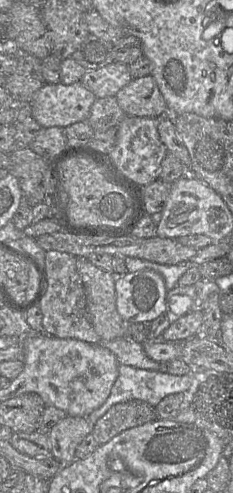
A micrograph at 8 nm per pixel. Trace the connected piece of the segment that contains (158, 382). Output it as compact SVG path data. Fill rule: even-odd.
M119 364L118 377L112 386L110 395L102 406L91 412L86 418L90 425L103 416L113 405L131 399L138 399L156 407L162 399L170 394L183 393L192 384L192 371L186 375L172 375L161 371L138 369L128 365Z

